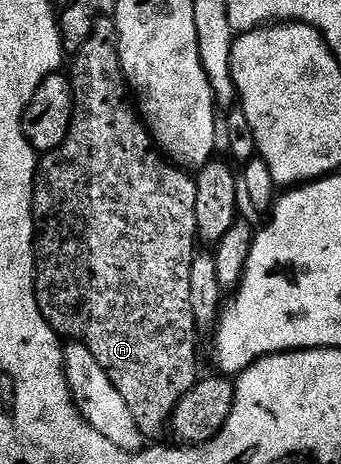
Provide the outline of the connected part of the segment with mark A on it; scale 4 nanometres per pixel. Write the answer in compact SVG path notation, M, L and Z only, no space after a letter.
M101 17L96 20L92 36L86 41L86 45L82 45L79 51L75 52L72 63L72 71L70 70L70 78L72 80L72 128L66 137L66 141L62 141L62 145L58 145L58 149L47 152L39 160L36 169L36 184L34 185L34 193L36 196L32 198L32 219L36 223L36 242L34 244L37 260L36 260L36 300L38 301L38 309L42 313L42 317L46 317L46 321L60 336L61 340L71 341L73 343L84 343L86 349L90 349L90 353L94 353L94 358L98 360L98 365L102 365L102 369L106 369L106 377L110 377L110 381L114 381L114 389L118 389L118 393L122 393L123 399L126 400L126 406L130 409L130 413L134 413L134 421L138 421L138 429L144 435L145 440L156 441L160 434L167 432L170 427L170 420L175 411L175 407L182 397L188 393L198 380L196 374L196 339L198 340L198 332L196 329L196 318L194 317L194 309L190 305L190 269L192 261L198 254L198 240L196 234L195 223L195 195L196 195L196 180L187 170L181 169L175 163L169 161L158 150L155 143L152 141L151 135L148 134L148 128L144 125L144 120L138 114L137 104L134 102L133 96L130 94L130 88L127 79L124 77L124 70L120 64L120 38L118 37L118 29L116 28L115 18Z

